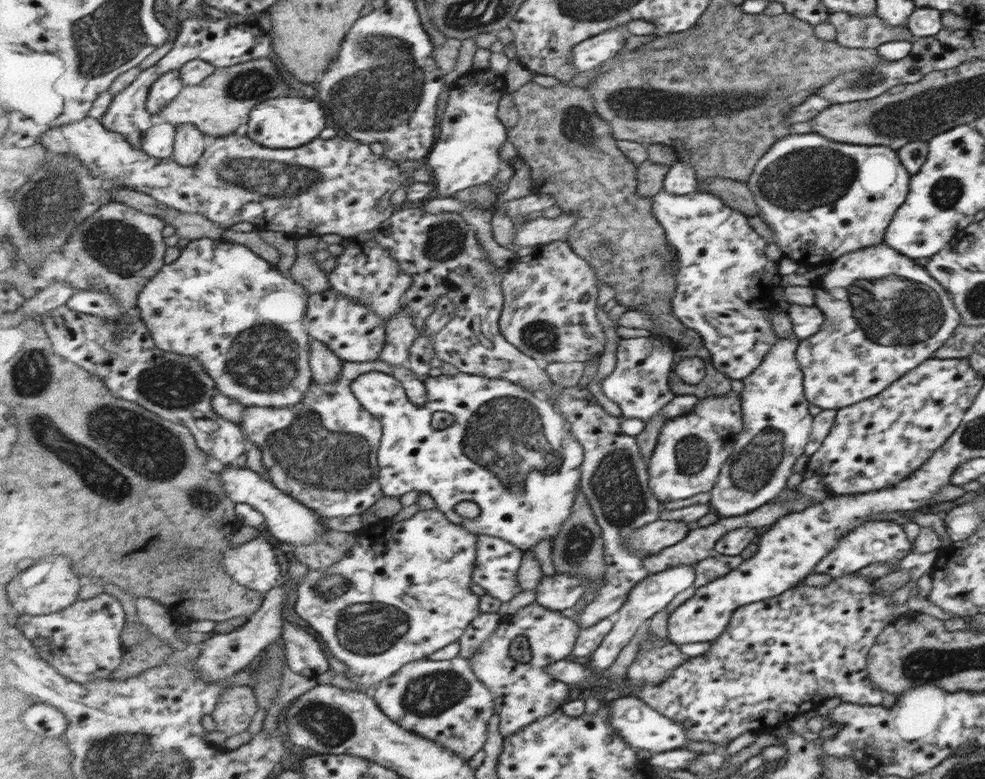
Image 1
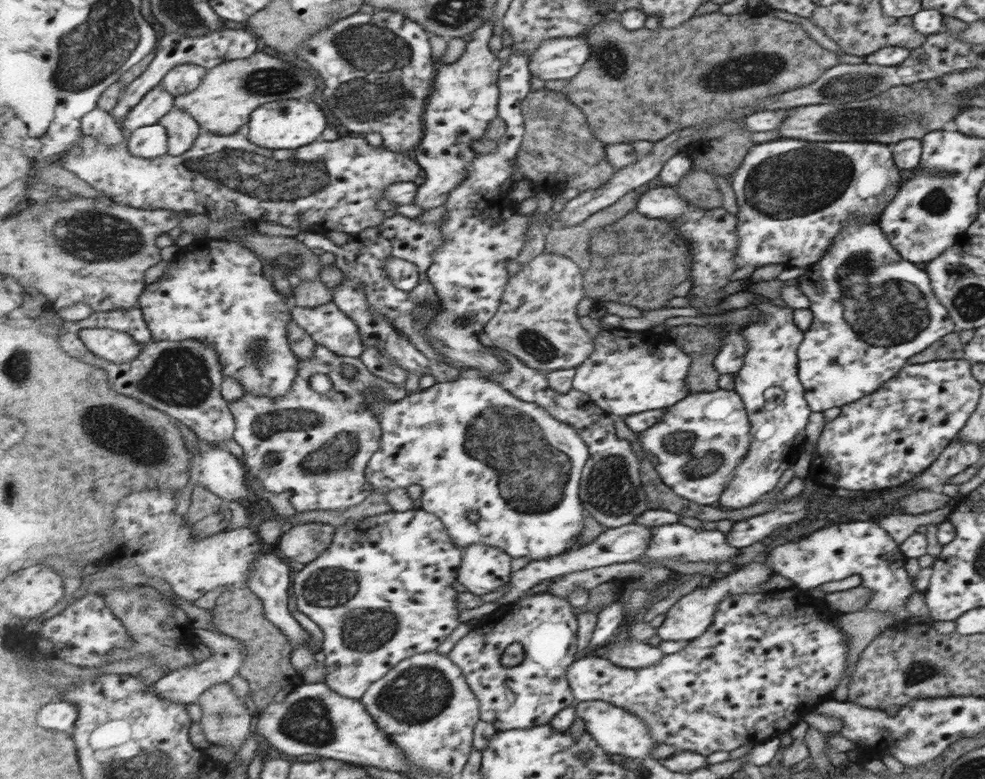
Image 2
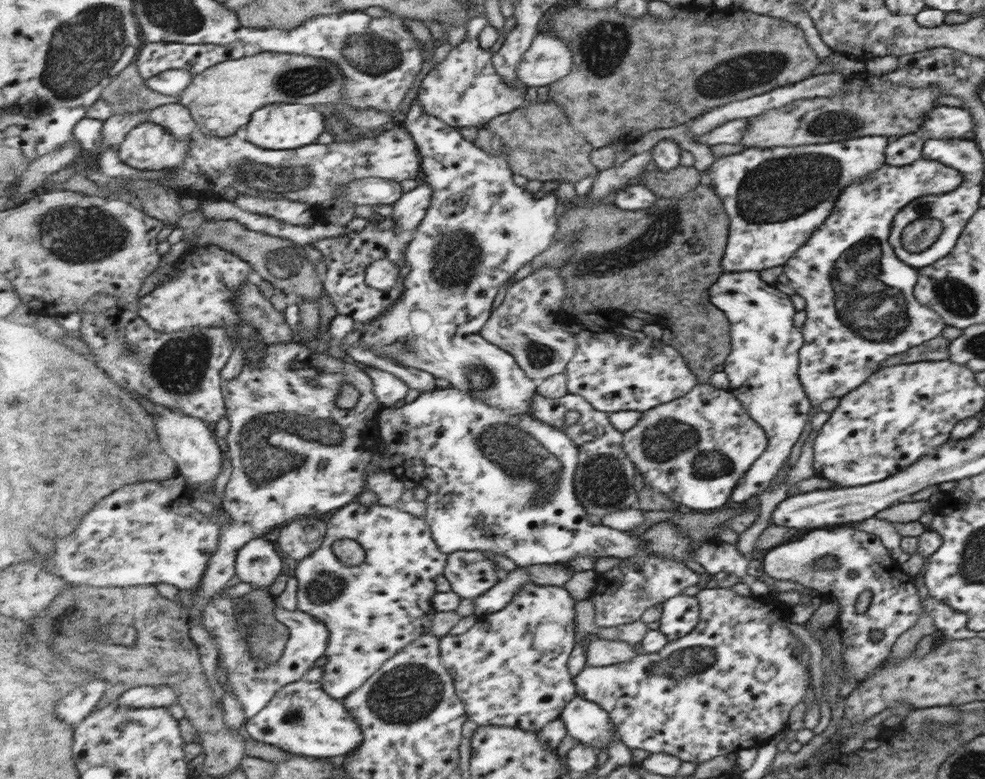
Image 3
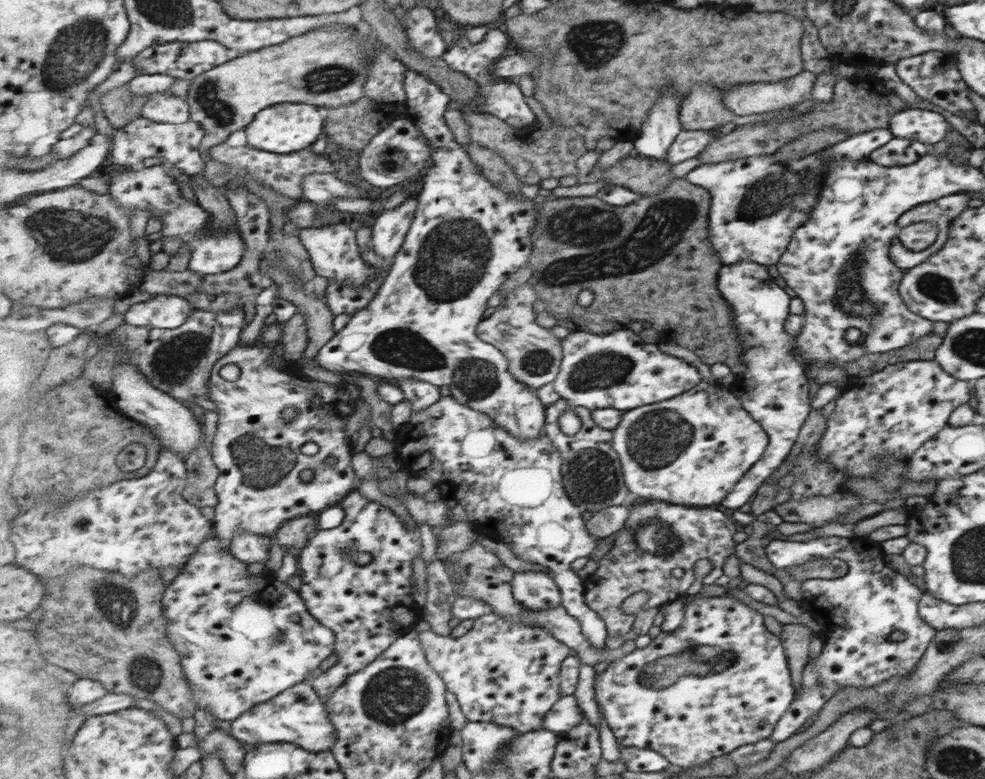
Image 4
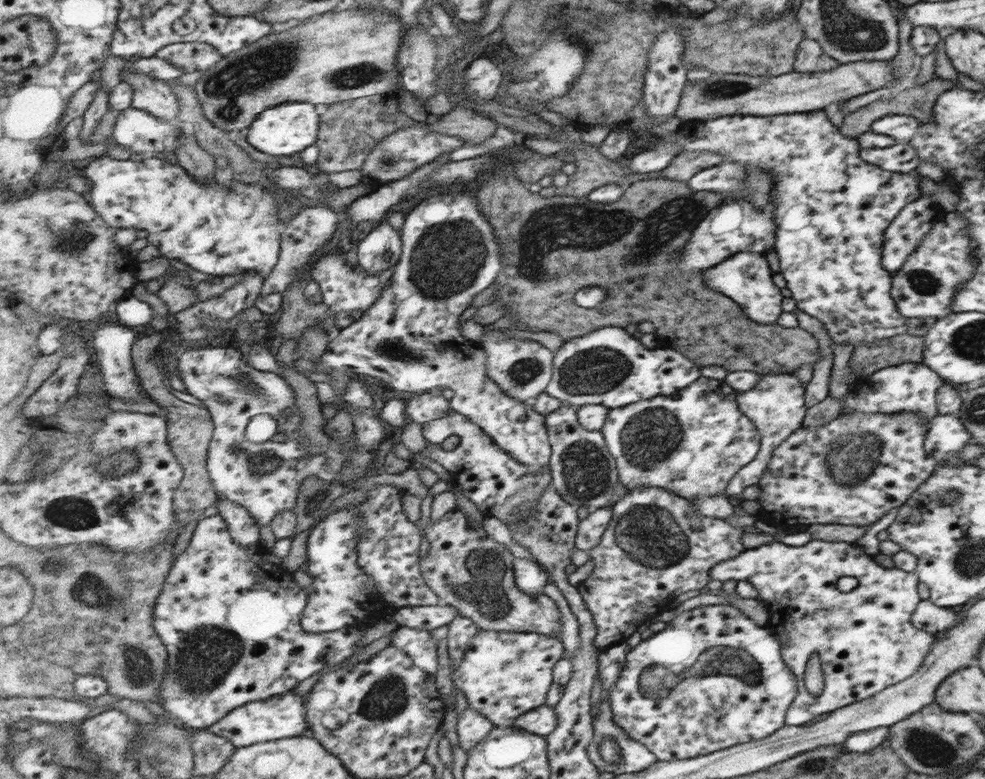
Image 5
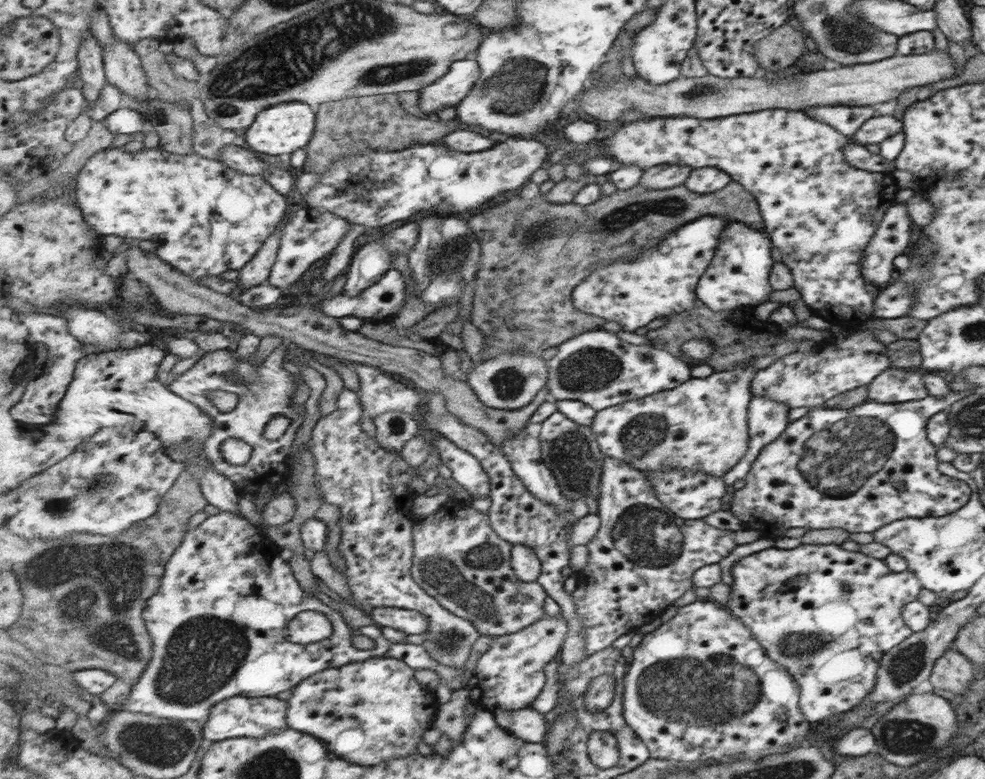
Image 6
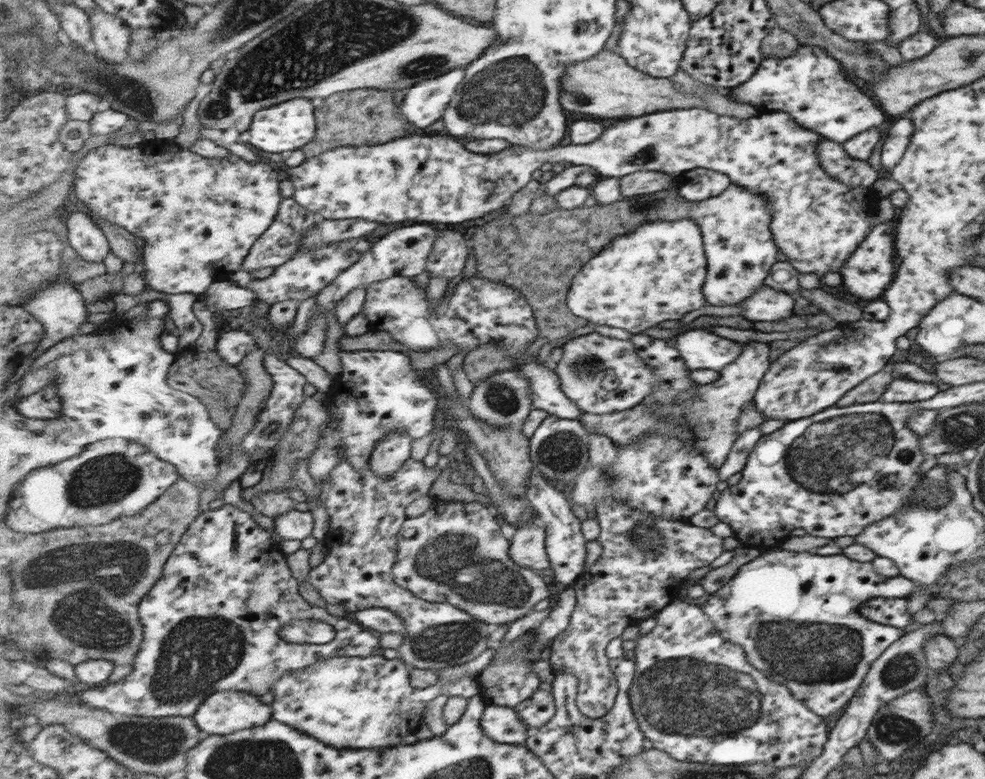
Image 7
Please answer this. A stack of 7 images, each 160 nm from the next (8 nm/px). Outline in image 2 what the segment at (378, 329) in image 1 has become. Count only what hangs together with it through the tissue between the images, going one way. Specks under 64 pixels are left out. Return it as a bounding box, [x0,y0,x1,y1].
[292,302,367,358]

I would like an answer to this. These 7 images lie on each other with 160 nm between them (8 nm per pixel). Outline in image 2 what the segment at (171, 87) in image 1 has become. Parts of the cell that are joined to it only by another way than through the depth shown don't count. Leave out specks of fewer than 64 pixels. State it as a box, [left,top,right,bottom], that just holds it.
[120,84,176,134]

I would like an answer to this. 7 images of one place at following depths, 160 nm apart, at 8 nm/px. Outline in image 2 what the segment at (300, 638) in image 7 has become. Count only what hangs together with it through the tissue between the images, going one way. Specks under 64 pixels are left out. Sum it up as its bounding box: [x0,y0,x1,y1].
[292,509,464,699]

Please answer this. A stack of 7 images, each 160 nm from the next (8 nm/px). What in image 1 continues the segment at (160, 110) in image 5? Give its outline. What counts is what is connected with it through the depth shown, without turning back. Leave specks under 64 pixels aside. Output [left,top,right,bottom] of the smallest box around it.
[174,123,205,166]

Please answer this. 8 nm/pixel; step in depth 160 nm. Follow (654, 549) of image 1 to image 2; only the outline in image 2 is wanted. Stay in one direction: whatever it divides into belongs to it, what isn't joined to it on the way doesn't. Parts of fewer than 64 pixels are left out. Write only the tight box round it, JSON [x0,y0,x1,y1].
[497,522,654,606]

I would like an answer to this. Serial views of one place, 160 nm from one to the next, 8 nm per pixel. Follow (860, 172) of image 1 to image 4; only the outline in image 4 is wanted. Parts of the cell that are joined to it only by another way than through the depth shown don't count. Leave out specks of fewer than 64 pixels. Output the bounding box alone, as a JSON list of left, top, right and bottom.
[683,129,893,266]

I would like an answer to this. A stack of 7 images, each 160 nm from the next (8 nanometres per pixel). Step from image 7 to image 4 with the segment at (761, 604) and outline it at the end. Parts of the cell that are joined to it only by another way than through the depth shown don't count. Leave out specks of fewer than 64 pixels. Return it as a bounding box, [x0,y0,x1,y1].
[764,536,936,744]

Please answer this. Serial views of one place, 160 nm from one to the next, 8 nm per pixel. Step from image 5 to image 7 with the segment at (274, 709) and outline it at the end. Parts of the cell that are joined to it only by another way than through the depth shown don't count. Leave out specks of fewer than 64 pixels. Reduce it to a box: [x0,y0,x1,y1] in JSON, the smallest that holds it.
[193,690,274,736]

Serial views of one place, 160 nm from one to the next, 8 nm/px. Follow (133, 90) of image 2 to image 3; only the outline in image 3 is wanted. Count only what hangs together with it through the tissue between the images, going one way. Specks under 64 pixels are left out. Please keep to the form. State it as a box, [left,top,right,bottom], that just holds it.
[135,40,245,80]

